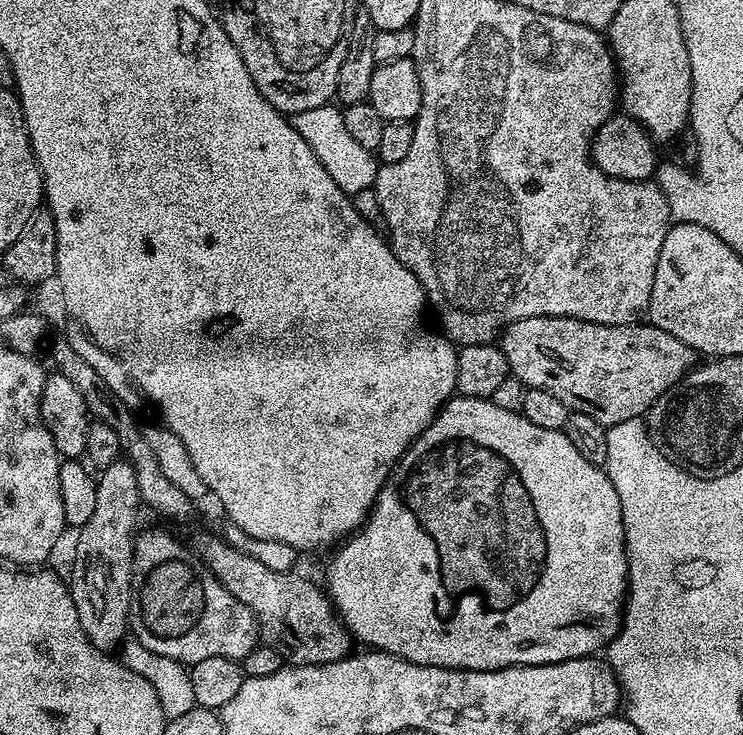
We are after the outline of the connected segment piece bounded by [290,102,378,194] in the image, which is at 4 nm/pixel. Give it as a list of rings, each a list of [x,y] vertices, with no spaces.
[[[329,102],[322,106],[314,106],[314,110],[293,112],[290,116],[294,130],[306,138],[306,146],[318,154],[318,162],[326,166],[326,174],[338,182],[343,192],[349,194],[358,190],[366,190],[376,183],[378,157],[373,149],[361,146],[346,130],[343,111],[335,103]]]

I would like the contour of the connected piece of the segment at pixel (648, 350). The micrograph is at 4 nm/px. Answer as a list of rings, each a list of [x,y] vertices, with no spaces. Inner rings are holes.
[[[569,316],[522,318],[505,328],[498,340],[504,351],[511,375],[524,383],[525,388],[545,388],[574,412],[590,414],[594,422],[605,426],[624,424],[645,415],[652,403],[665,396],[679,380],[698,364],[698,353],[686,342],[666,334],[651,322],[635,324],[595,324]]]

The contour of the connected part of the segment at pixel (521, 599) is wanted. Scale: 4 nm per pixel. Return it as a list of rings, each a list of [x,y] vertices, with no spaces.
[[[459,394],[453,395],[451,400],[445,402],[443,408],[437,412],[436,417],[430,422],[430,426],[420,435],[415,442],[402,454],[402,458],[392,468],[388,475],[388,481],[380,487],[376,496],[376,505],[368,513],[367,520],[360,525],[358,531],[351,538],[345,539],[335,549],[332,561],[328,564],[328,584],[326,591],[340,617],[344,621],[344,627],[352,633],[357,641],[360,640],[369,649],[377,652],[389,652],[391,656],[400,656],[403,660],[409,660],[415,664],[426,666],[438,666],[439,668],[464,668],[468,672],[493,672],[499,668],[510,668],[518,664],[553,664],[554,662],[566,662],[577,660],[583,656],[595,657],[599,650],[607,649],[608,643],[620,632],[620,622],[625,606],[628,590],[628,551],[624,541],[624,523],[622,522],[622,502],[618,502],[618,490],[614,490],[614,482],[610,482],[607,471],[599,464],[586,462],[578,449],[566,438],[563,430],[542,430],[542,426],[534,426],[519,412],[501,410],[494,406],[491,398],[479,400]]]

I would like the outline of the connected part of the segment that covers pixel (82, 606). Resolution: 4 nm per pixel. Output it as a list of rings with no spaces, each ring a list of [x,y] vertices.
[[[121,458],[103,466],[104,473],[96,476],[98,498],[94,505],[94,515],[90,517],[90,522],[86,522],[75,533],[76,549],[72,552],[72,573],[66,576],[66,583],[86,638],[100,652],[111,653],[121,647],[130,628],[134,603],[134,533],[137,531],[136,515],[142,512],[142,505],[138,494],[138,478],[134,478],[132,463]]]

